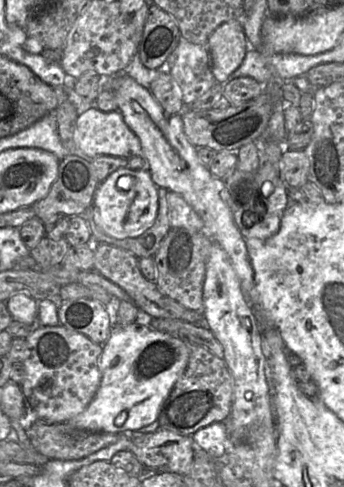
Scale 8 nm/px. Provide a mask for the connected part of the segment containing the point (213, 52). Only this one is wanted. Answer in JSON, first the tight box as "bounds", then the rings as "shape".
{"bounds":[206,19,248,84],"shape":[[[233,19],[221,24],[209,36],[206,46],[211,56],[215,81],[224,84],[241,65],[248,51],[248,41],[241,21]]]}

